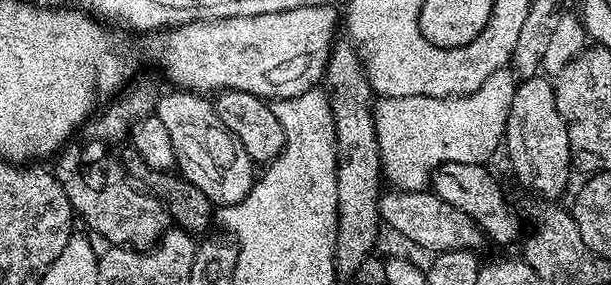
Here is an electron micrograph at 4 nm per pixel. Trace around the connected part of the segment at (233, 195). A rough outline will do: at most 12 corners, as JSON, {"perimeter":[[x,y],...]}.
{"perimeter":[[158,98],[180,178],[218,208],[243,201],[255,164],[208,98]]}

